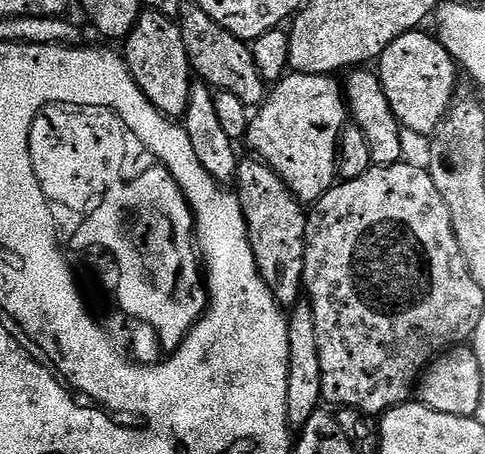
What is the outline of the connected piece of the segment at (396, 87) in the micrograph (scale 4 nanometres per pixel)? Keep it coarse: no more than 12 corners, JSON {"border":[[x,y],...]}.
{"border":[[413,31],[378,58],[401,126],[431,135],[457,96],[439,36]]}

